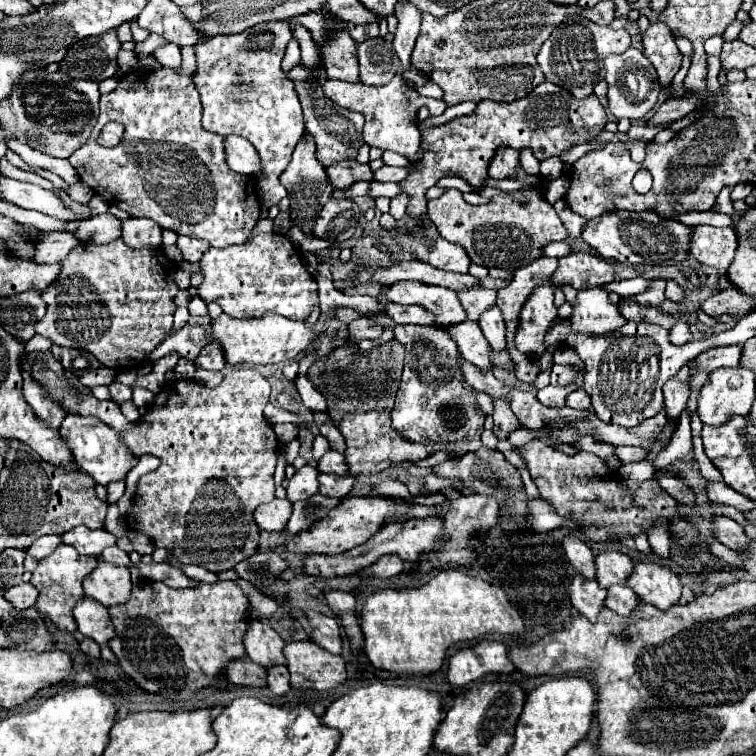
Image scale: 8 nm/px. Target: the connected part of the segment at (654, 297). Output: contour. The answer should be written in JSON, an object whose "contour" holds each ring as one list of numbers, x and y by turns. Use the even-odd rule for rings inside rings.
{"contour":[[653,280,651,288,649,288,647,292,637,294,635,300,637,300,639,304,643,304,643,306,659,306,659,304,665,300,663,292,665,292,665,280]]}

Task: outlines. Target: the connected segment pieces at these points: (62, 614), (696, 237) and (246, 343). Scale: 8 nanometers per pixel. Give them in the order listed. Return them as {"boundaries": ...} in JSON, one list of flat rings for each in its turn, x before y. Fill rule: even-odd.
{"boundaries":[[[59,544,53,554,49,554,47,558,37,562,37,568,33,572,31,584,39,590,39,598,37,598,37,608,39,612,47,614,55,626,59,630,67,630,67,632,75,632,75,620,73,620,73,606,83,598,83,588,81,582,83,578,91,572,91,568,97,566,97,558,95,556,81,556,75,548,67,546,67,544]],[[695,226,691,234,691,254,707,266,713,266,719,276,723,276,733,260,737,248,737,236,733,226,715,228,715,226]],[[221,314,217,320,213,320,213,340,219,340,225,352,225,360,229,364,239,362,255,362,255,364,275,364,275,362,287,362,301,352,307,350,307,346,315,340,317,332,313,326,307,326,307,320,287,320,285,316,259,316,255,320,239,320,231,318,227,314]]]}

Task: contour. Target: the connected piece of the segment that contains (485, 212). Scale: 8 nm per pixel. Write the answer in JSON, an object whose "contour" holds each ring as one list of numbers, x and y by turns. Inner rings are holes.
{"contour":[[523,166,515,168,515,178,523,184,521,192,527,196,527,202,521,204,515,196,499,192,487,204,471,206,463,200,463,194,457,188,447,188,439,198,429,200,429,218,437,226,437,230,445,236,445,240,459,244,469,254,471,262,487,268,503,268,503,270,517,270,533,262,535,258,543,256,543,248,547,242,565,240,569,234,555,214,553,206,543,200,541,182,543,176,531,176,525,172]]}

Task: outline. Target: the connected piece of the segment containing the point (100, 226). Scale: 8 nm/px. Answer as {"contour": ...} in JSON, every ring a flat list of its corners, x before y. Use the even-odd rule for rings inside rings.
{"contour":[[105,212,99,216,91,216,87,220,81,220,75,236,83,240,85,244,107,244,121,236,121,220,113,214]]}

